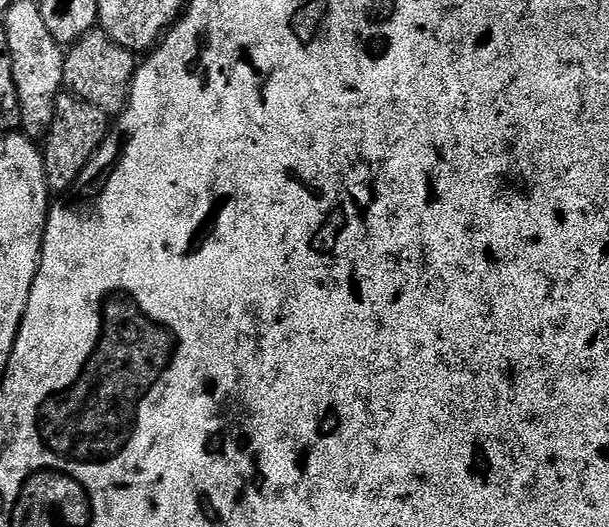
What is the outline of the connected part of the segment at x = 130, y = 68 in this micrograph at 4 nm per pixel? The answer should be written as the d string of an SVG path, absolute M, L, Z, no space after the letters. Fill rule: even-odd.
M97 29L67 48L64 57L64 87L67 94L102 109L102 113L110 117L118 117L128 106L137 66L138 59L133 52L119 47L109 35Z

